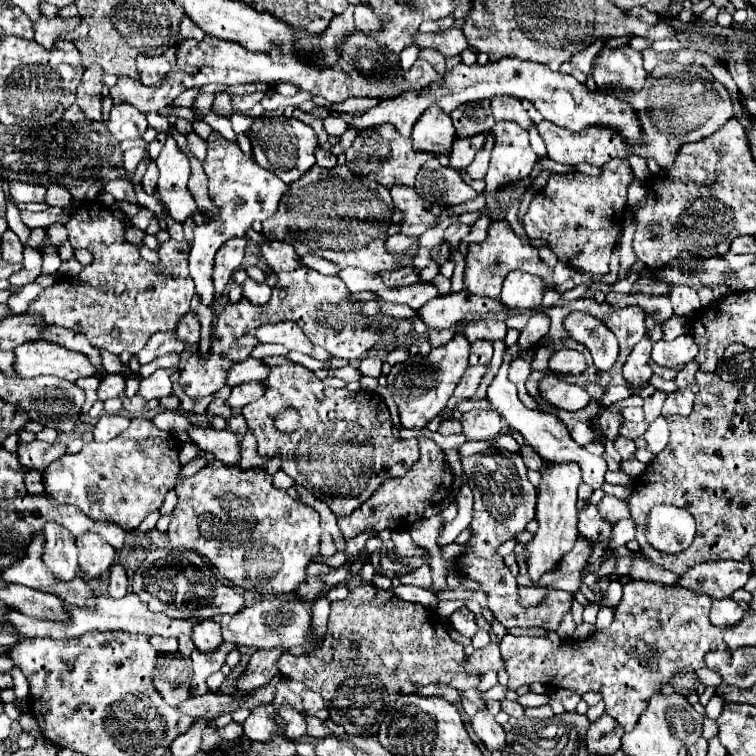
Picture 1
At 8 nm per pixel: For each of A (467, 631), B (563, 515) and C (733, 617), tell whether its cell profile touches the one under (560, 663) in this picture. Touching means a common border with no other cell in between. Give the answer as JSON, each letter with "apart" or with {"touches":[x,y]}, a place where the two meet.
{"A":"apart","B":"apart","C":{"touches":[709,618]}}

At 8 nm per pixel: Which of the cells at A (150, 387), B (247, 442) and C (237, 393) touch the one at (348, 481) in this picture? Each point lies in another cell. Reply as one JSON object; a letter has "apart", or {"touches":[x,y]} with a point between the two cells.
{"A":"apart","B":{"touches":[256,445]},"C":{"touches":[257,398]}}

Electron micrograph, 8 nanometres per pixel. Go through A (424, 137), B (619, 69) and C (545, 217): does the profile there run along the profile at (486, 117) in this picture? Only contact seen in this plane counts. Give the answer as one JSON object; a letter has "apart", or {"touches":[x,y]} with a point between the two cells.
{"A":{"touches":[453,125]},"B":"apart","C":"apart"}

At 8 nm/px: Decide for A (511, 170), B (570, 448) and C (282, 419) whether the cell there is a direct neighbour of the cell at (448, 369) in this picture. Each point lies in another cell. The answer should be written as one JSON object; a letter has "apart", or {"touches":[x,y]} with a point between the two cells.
{"A":"apart","B":"apart","C":"apart"}

